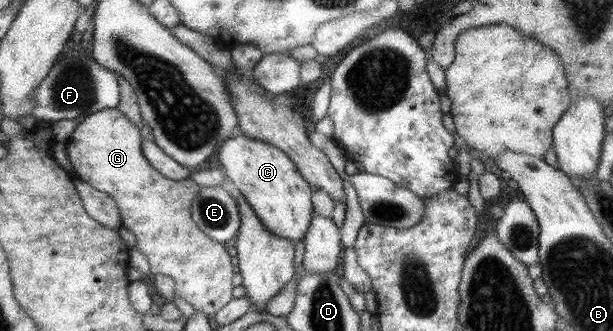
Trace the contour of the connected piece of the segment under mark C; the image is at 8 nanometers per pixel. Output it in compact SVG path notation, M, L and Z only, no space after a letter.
M237 132L223 140L217 157L217 161L225 169L227 179L232 183L231 189L243 197L267 232L293 244L304 239L313 213L309 202L313 190L283 151Z

